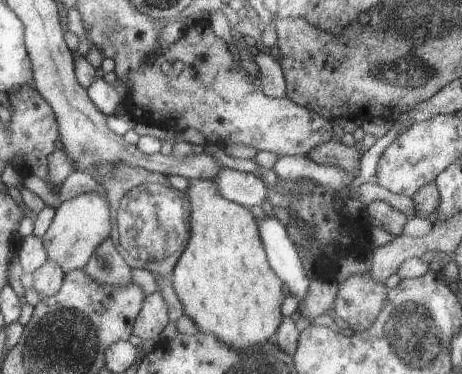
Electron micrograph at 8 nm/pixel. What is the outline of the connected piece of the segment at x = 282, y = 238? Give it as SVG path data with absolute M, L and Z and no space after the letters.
M267 215L260 220L260 237L264 243L269 264L289 287L290 294L299 300L298 310L291 315L293 320L297 320L301 316L300 306L307 294L310 280L301 263L296 244L288 235L286 226L276 217Z

